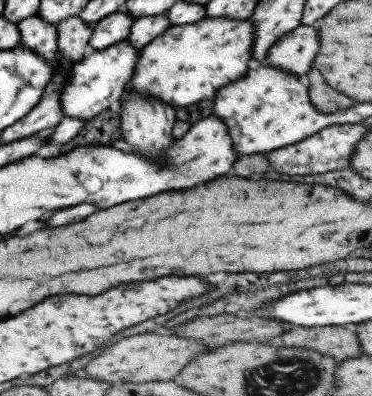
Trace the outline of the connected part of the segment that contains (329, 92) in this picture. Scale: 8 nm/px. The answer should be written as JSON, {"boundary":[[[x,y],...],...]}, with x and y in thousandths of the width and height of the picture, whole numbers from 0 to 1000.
{"boundary":[[[836,174],[825,184],[825,225],[831,225],[831,250],[863,280],[906,280],[906,275],[927,275],[927,270],[949,265],[949,255],[938,245],[879,220],[868,194],[847,174]]]}

